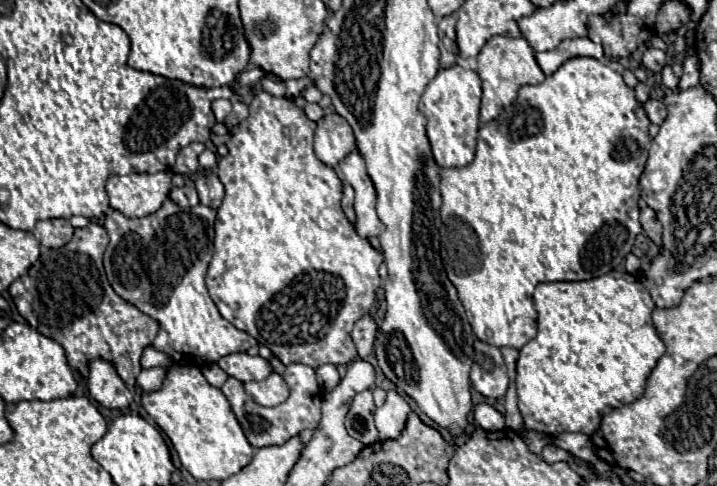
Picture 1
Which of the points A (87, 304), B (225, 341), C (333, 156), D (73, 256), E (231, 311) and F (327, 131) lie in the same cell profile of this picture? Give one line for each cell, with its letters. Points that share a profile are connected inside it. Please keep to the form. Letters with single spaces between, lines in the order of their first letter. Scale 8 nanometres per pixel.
A D
B
C F
E

